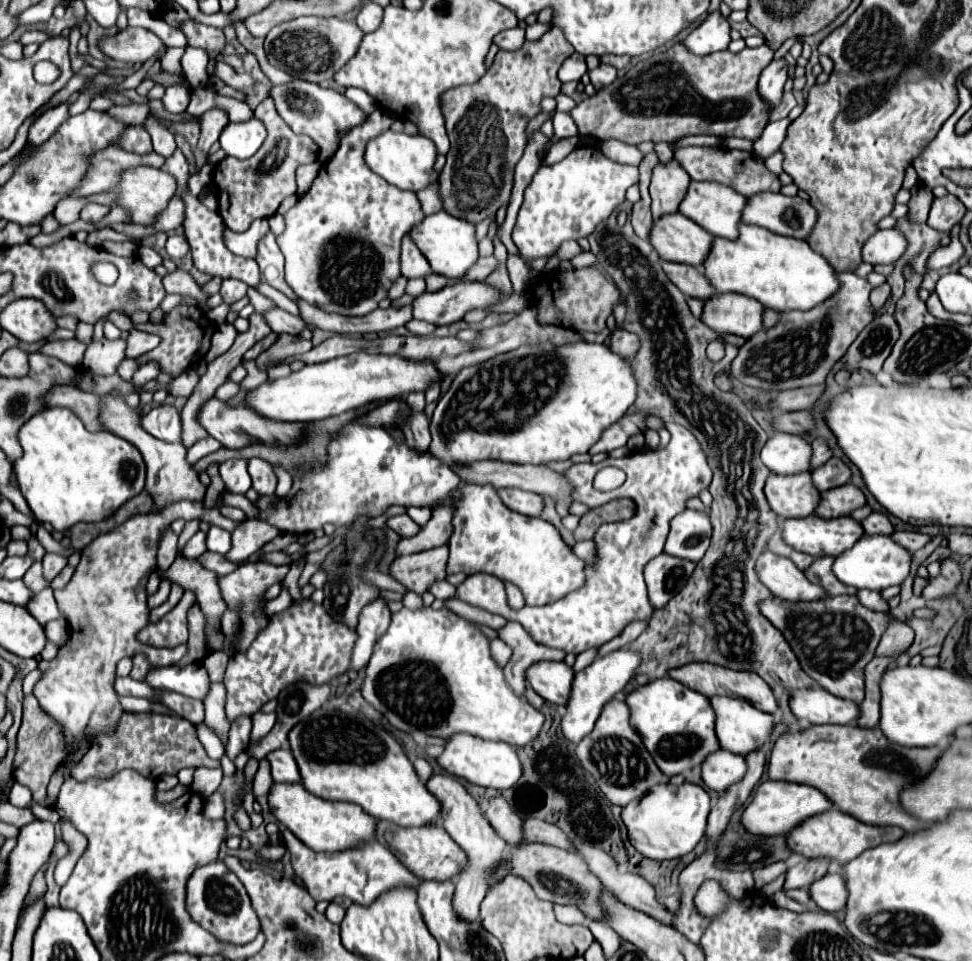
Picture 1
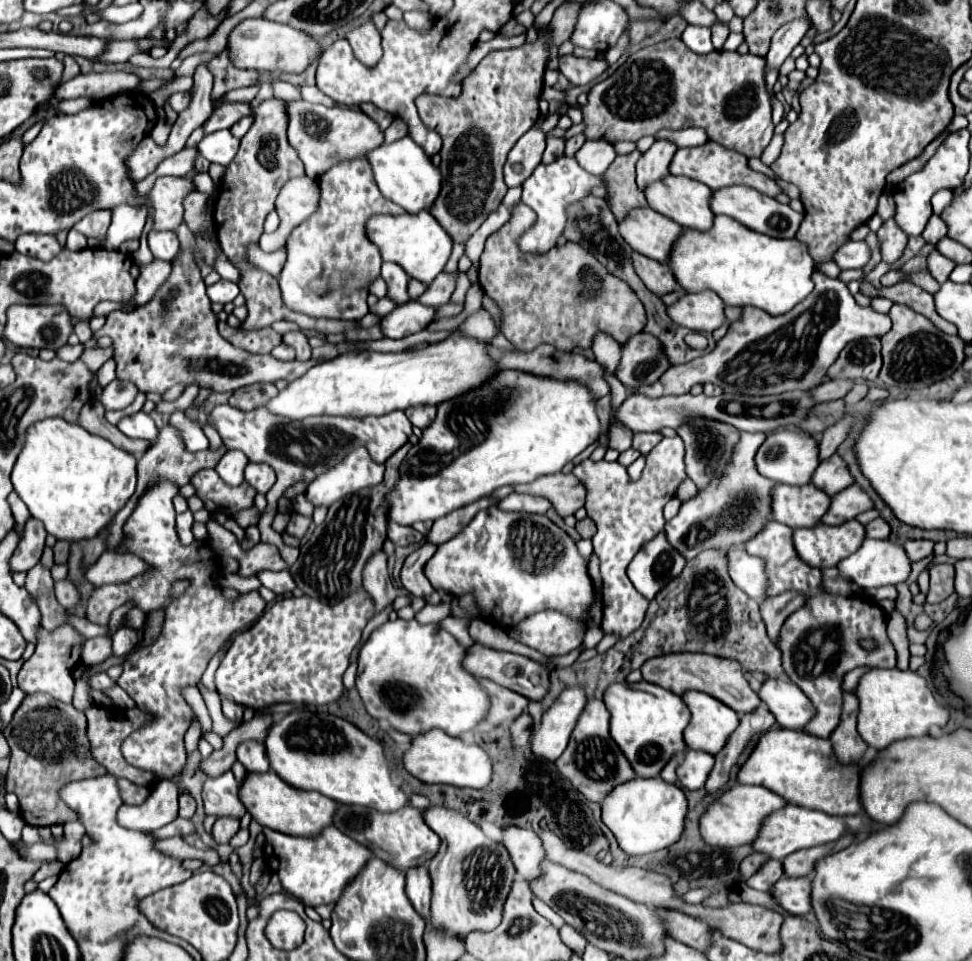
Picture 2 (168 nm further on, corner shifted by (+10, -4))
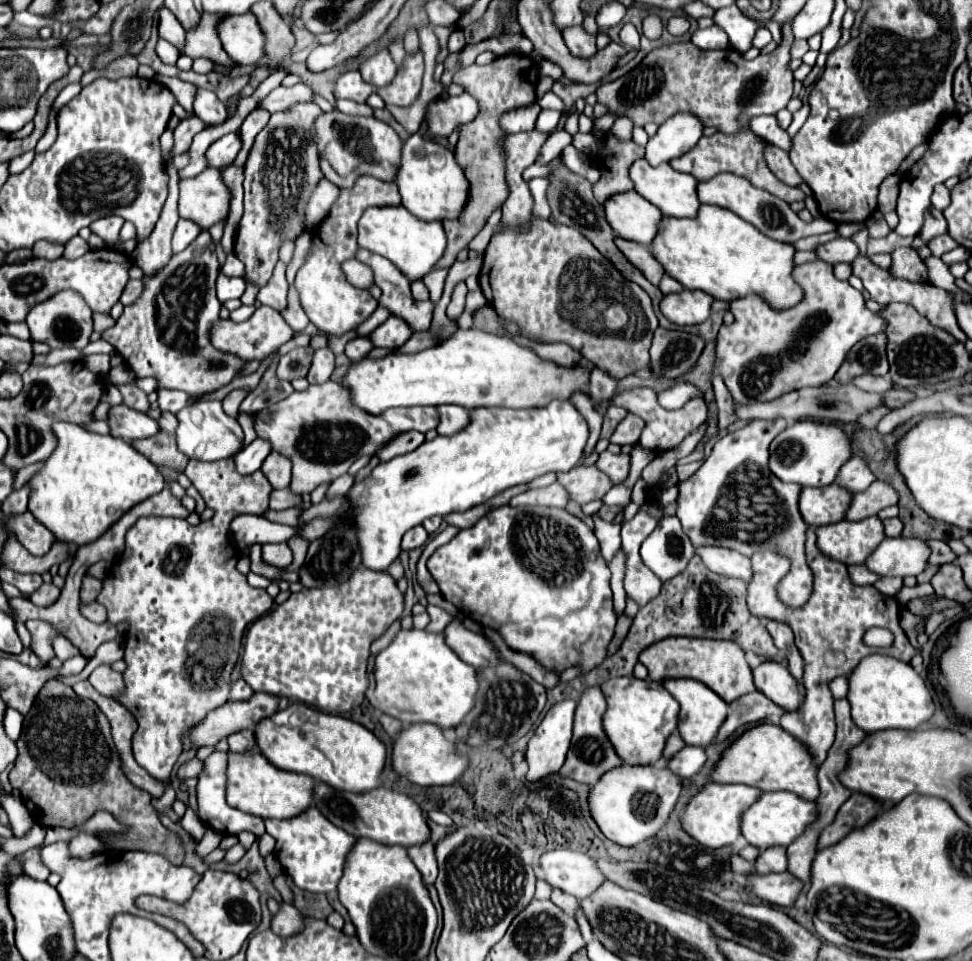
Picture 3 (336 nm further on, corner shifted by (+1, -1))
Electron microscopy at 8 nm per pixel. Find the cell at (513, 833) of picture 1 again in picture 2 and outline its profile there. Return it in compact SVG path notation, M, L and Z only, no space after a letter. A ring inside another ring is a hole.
M504 828L502 830L502 844L508 850L518 874L524 880L532 880L540 872L540 862L546 856L542 852L542 844L536 832L526 828Z

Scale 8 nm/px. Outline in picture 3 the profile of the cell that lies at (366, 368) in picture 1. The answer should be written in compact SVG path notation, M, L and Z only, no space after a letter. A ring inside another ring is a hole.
M459 329L449 341L429 347L425 351L413 355L387 355L383 359L361 359L351 363L349 373L343 377L341 385L351 391L355 405L361 409L379 415L391 407L415 407L415 405L447 405L455 403L467 409L477 407L545 407L553 399L567 401L573 393L589 395L589 367L573 365L563 367L553 361L541 359L531 347L521 347L509 337L499 337L491 333L483 333L477 329L463 331Z

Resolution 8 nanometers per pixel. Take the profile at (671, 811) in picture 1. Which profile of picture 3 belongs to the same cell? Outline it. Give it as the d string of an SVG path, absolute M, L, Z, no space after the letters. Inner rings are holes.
M619 765L601 775L589 791L589 811L599 831L617 845L631 847L647 837L653 837L669 819L681 793L681 783L675 773L659 765Z

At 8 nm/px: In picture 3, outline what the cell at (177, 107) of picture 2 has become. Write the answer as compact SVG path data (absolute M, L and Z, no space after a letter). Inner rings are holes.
M205 89L197 91L195 103L193 103L193 111L209 127L221 125L227 119L225 103L221 103L213 91L205 91Z

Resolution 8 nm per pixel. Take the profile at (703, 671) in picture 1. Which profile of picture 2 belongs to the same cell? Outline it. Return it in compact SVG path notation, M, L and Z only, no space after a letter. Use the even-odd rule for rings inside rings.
M670 654L670 656L658 656L654 660L646 660L646 664L642 666L642 676L646 682L654 682L674 694L684 694L686 690L698 690L704 694L710 694L714 698L718 698L720 702L724 702L726 706L730 706L732 710L736 710L738 714L748 714L754 712L754 708L758 708L762 704L760 696L748 686L748 680L744 678L742 666L734 660L722 660L716 656L706 656L706 654Z

